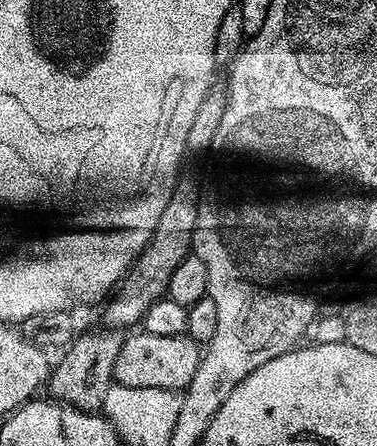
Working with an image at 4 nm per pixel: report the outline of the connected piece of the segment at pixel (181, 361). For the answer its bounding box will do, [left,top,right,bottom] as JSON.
[114,331,200,390]

